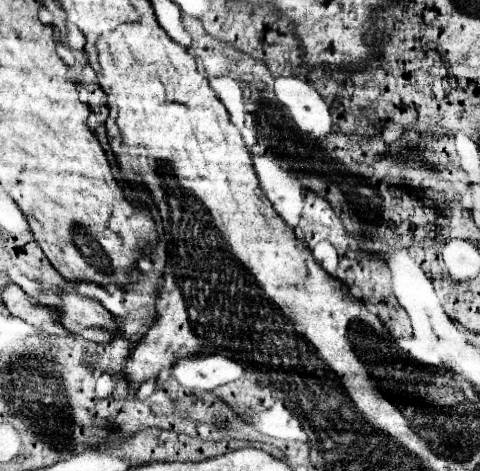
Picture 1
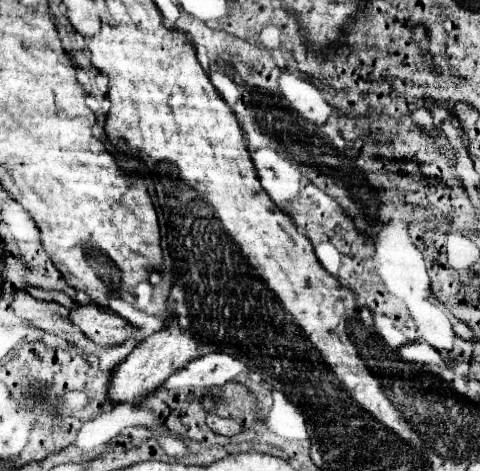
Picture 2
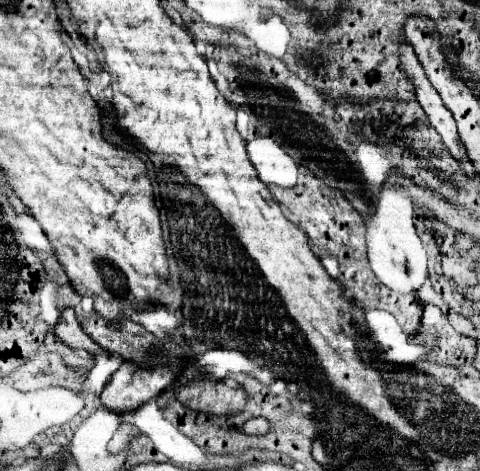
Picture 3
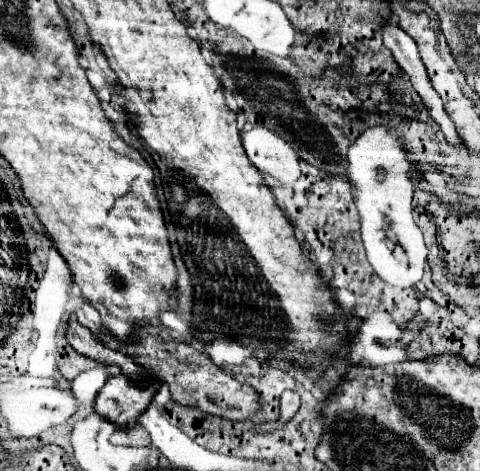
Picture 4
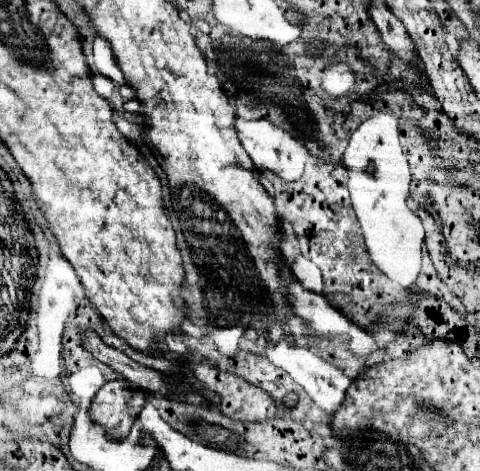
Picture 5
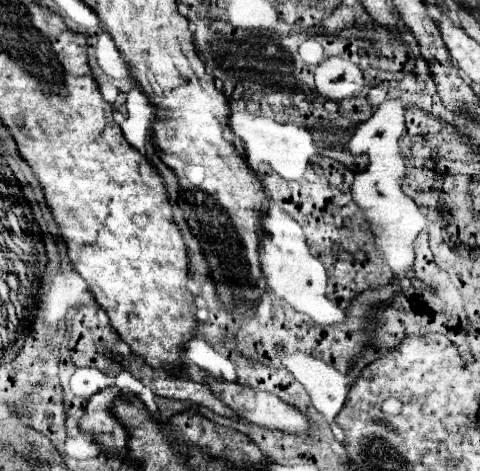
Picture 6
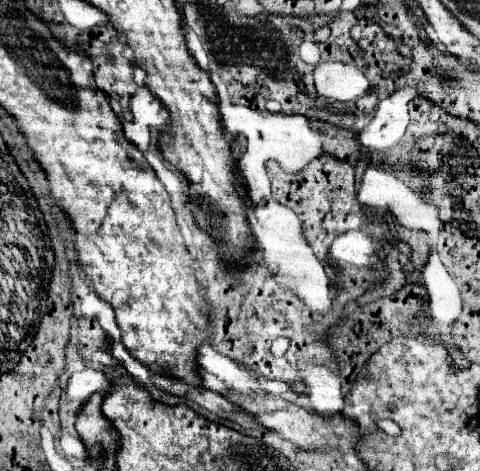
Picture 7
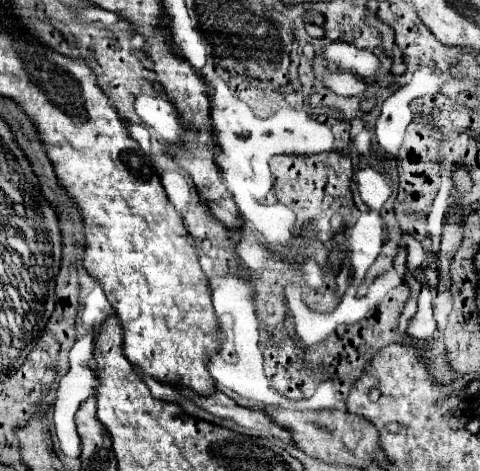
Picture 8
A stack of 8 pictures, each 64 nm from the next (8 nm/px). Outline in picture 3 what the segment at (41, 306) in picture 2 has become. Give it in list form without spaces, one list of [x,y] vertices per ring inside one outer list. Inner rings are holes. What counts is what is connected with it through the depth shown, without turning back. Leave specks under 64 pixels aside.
[[[66,308],[62,310],[60,314],[60,320],[54,324],[52,332],[56,336],[60,336],[64,342],[68,342],[70,346],[74,348],[82,348],[86,350],[88,354],[98,354],[98,352],[104,352],[98,344],[92,344],[86,336],[86,332],[80,328],[78,320],[76,320],[76,314],[74,314],[74,308]]]

